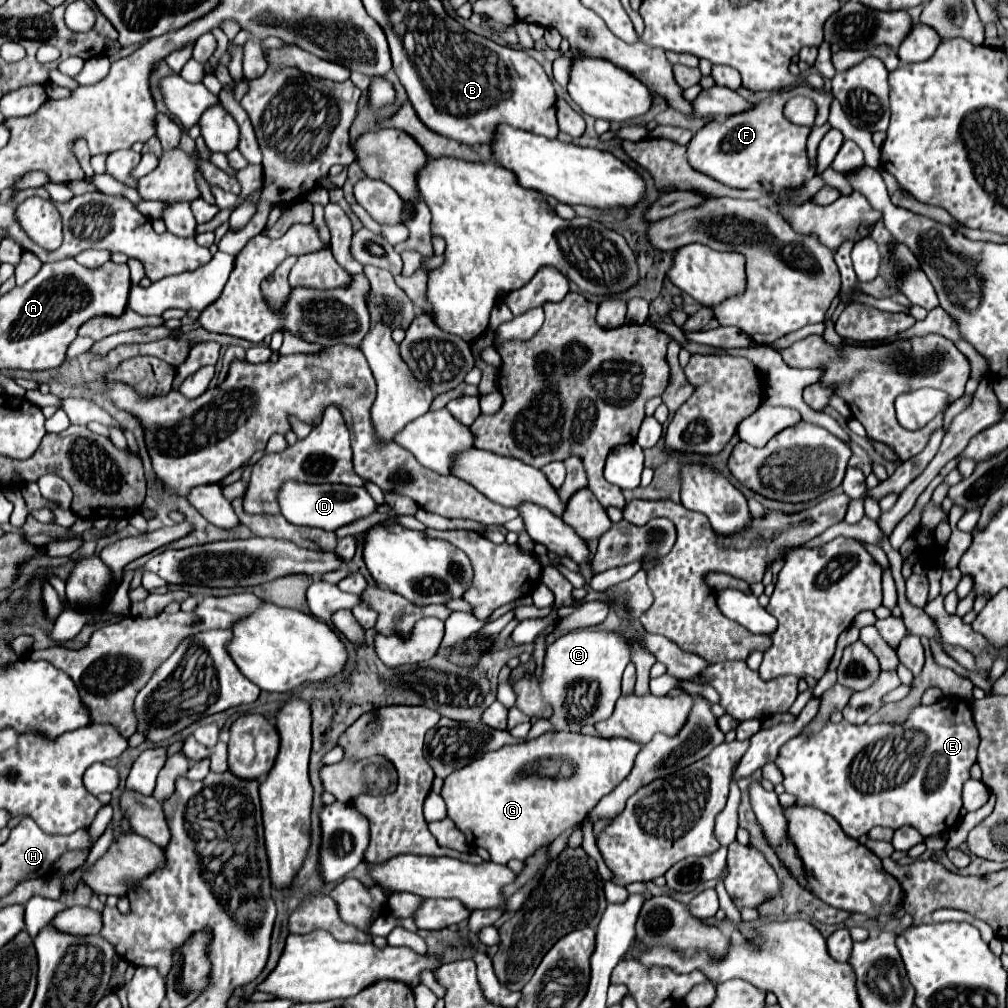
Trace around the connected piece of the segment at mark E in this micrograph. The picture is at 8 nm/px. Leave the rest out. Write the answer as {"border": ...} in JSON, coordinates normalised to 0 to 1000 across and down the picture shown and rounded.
{"border":[[[932,693],[926,699],[912,699],[896,719],[844,719],[840,715],[820,717],[807,731],[789,731],[781,735],[769,759],[777,767],[777,781],[789,789],[789,799],[809,801],[832,814],[836,824],[844,830],[854,830],[866,820],[876,818],[892,822],[896,818],[908,820],[916,830],[939,826],[951,813],[955,801],[953,785],[961,773],[961,761],[969,751],[971,729],[963,715],[961,697],[953,693]]]}

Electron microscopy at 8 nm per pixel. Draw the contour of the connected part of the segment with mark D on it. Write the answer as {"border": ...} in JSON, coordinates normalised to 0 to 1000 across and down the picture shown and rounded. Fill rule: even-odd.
{"border":[[[285,477],[277,487],[279,511],[293,521],[318,523],[324,527],[332,527],[340,521],[346,521],[358,513],[364,513],[374,507],[372,495],[366,491],[362,483],[346,483],[346,481],[305,481],[295,477]]]}

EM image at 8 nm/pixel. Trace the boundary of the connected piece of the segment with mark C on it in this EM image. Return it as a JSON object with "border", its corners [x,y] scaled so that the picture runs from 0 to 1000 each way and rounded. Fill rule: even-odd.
{"border":[[[570,624],[561,628],[547,640],[543,640],[535,682],[541,699],[549,703],[545,711],[549,721],[553,725],[561,725],[564,717],[564,725],[574,725],[574,721],[578,719],[590,719],[592,715],[602,713],[608,707],[610,695],[616,691],[616,670],[624,656],[626,656],[624,638],[606,626]],[[594,686],[596,686],[596,701],[594,701]]]}

